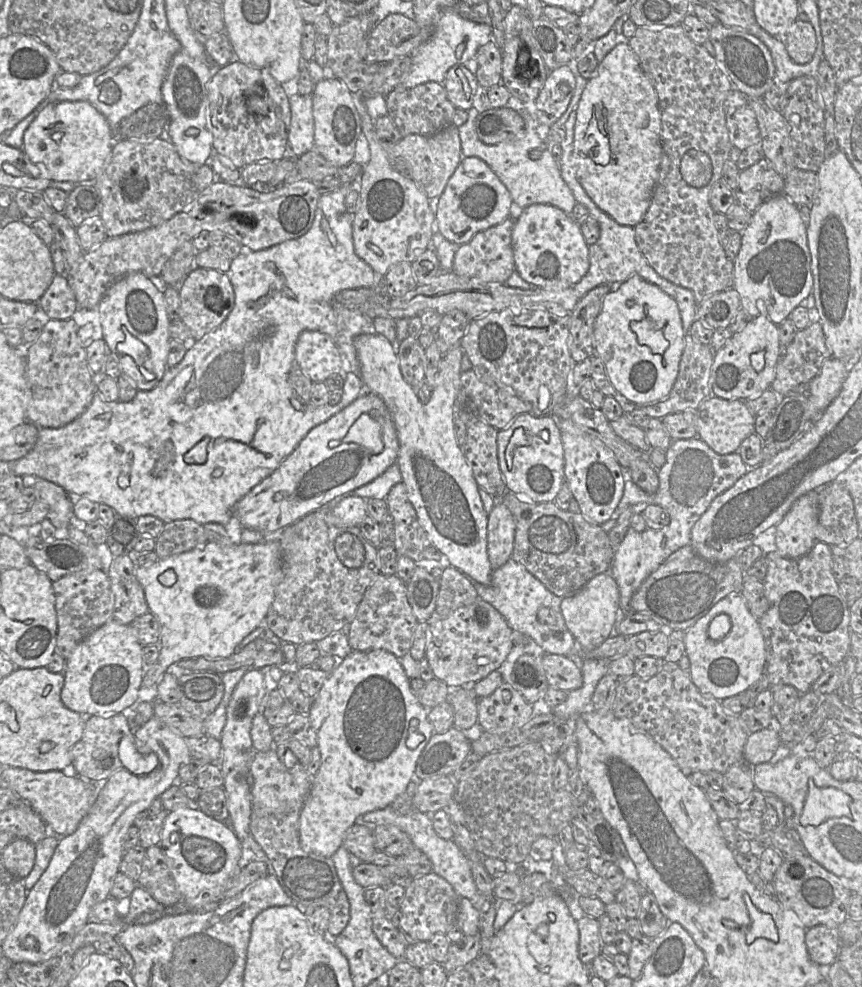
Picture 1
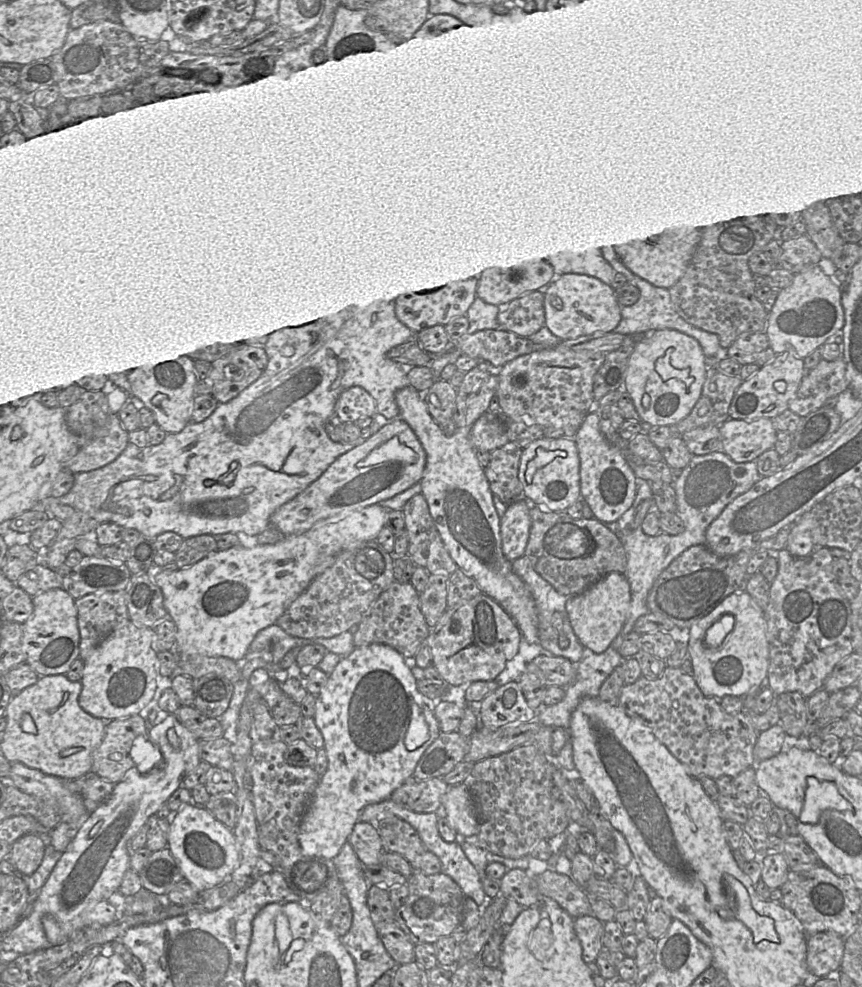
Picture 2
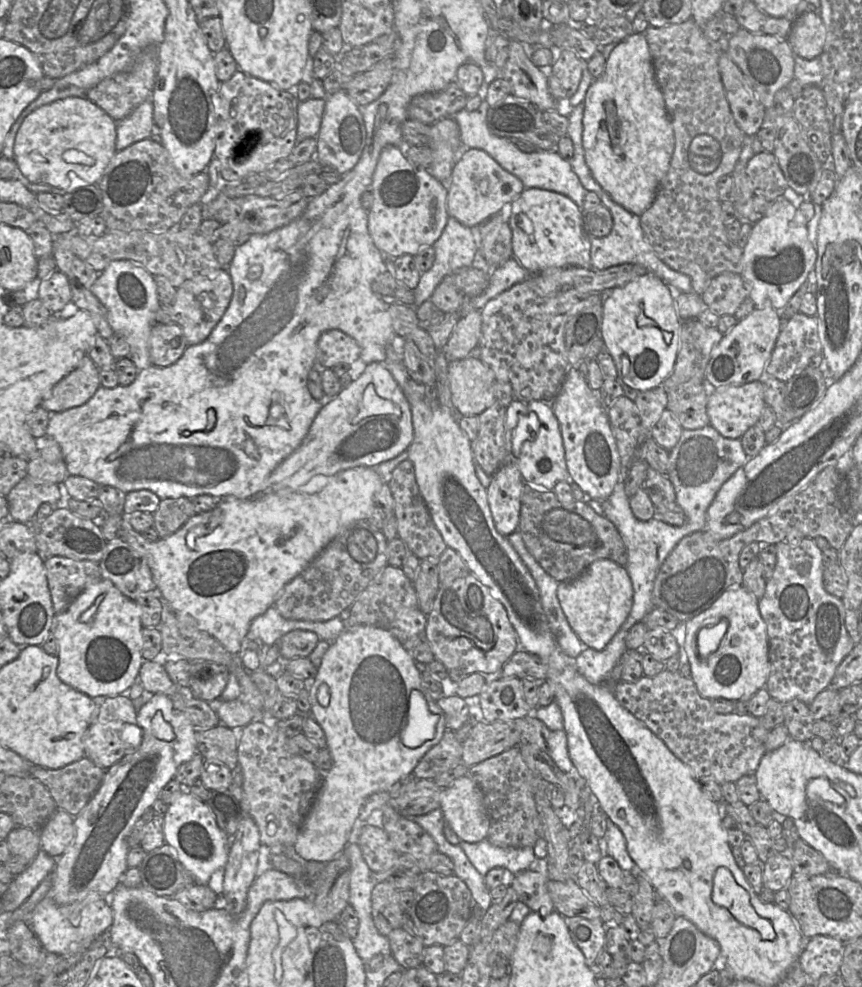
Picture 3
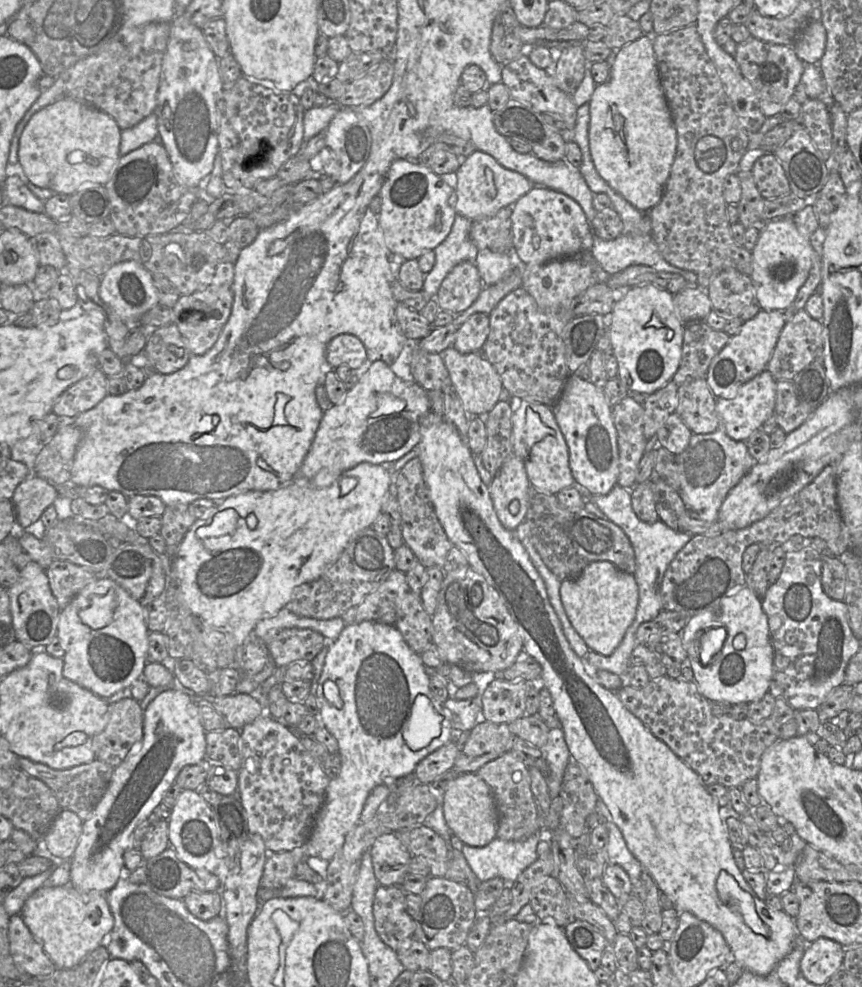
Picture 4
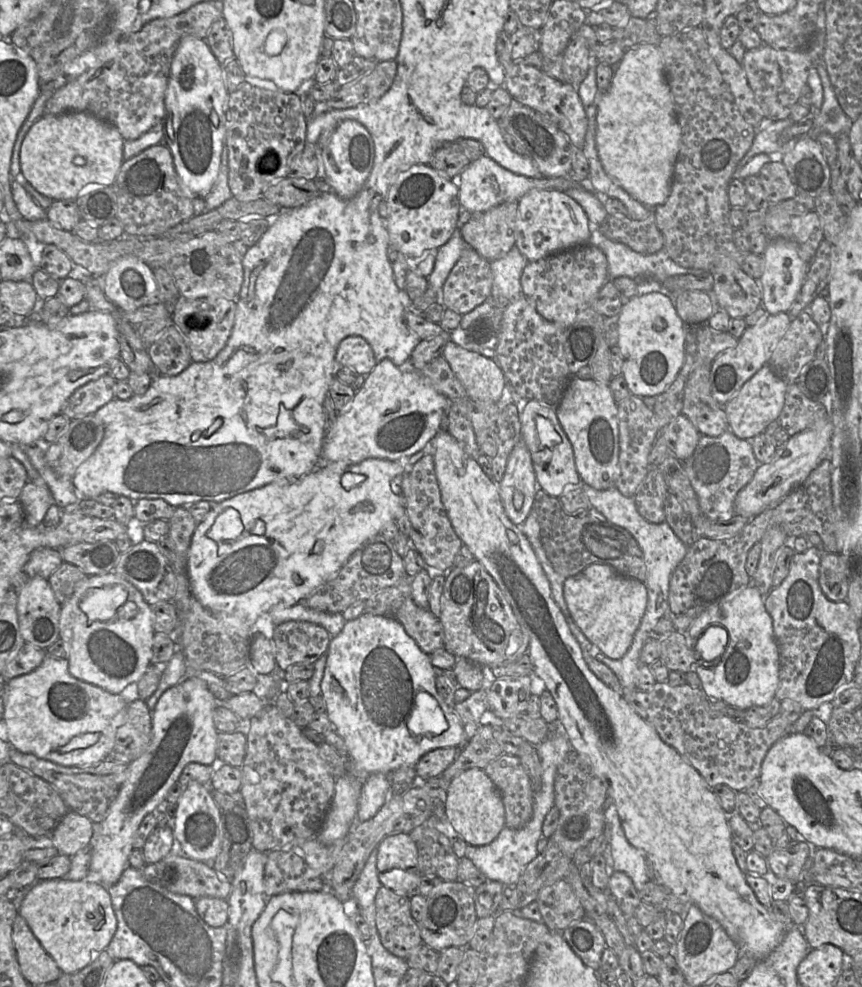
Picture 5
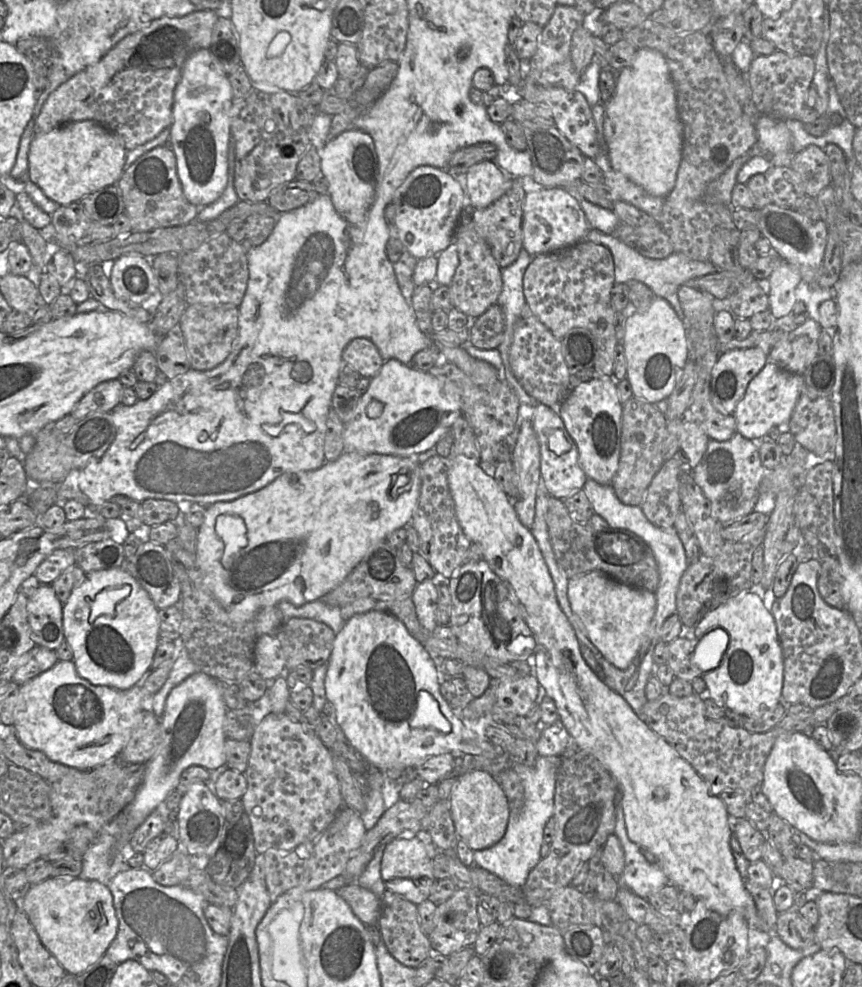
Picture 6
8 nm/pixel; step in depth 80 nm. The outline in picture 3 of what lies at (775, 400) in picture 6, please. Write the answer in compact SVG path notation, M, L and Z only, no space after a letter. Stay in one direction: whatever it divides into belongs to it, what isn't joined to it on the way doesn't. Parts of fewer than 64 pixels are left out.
M755 380L710 392L707 414L710 426L722 436L736 439L757 424L765 406L764 386L760 380Z

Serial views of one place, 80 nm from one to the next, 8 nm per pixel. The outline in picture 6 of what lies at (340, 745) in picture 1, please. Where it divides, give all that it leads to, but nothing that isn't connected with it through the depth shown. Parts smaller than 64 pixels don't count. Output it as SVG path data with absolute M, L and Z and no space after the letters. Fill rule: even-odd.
M373 609L363 614L353 615L335 635L325 677L325 691L328 701L335 709L337 723L347 740L369 764L380 770L395 766L417 767L427 758L443 753L451 753L454 757L473 754L487 758L496 758L499 754L503 754L500 747L495 747L486 736L478 736L465 727L462 716L455 712L449 702L442 697L439 689L441 680L437 661L410 634L403 622L388 612ZM423 690L432 695L438 703L440 712L450 723L451 730L448 733L410 726L418 694Z

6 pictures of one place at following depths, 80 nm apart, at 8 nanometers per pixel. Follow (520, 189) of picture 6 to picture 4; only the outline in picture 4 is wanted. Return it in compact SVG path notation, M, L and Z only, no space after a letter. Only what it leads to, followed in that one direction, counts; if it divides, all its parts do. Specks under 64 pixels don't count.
M513 205L500 209L495 215L472 221L470 238L478 250L510 252L513 249Z

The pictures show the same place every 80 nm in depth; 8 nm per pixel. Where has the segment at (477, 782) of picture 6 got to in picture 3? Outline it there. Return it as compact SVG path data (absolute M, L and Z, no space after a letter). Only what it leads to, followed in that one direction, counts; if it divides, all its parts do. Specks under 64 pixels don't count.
M467 775L441 791L443 816L460 840L477 843L487 838L489 819L479 785Z

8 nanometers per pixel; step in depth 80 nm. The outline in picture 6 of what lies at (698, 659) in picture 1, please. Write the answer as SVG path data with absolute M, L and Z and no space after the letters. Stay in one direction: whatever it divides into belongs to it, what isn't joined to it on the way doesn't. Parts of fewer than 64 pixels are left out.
M742 591L736 597L731 598L724 602L723 604L719 605L717 608L712 610L711 612L707 613L694 627L693 636L696 640L700 640L704 637L707 633L711 632L716 628L721 628L727 631L728 633L728 645L721 655L721 658L714 659L711 661L707 661L705 664L699 664L699 668L703 671L702 672L702 679L706 684L706 695L713 699L718 706L724 707L725 709L731 709L736 713L741 714L742 716L746 717L761 717L764 713L773 711L776 706L780 703L782 697L782 687L783 687L783 678L784 678L784 660L783 660L783 650L780 643L779 636L776 630L776 624L774 617L772 616L771 612L766 609L763 604L762 599L756 594L752 592Z

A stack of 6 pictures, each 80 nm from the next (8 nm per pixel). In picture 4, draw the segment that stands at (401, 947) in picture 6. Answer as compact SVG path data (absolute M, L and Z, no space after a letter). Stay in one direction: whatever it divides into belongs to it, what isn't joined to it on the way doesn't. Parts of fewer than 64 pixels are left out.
M378 885L373 916L379 937L392 950L414 937L415 921L406 911L406 892L400 886Z

